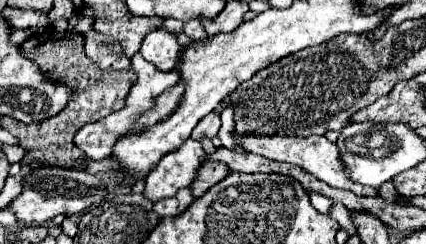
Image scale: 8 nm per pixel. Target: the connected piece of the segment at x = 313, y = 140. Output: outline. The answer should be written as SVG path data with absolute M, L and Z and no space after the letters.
M235 135L235 141L249 153L273 159L273 161L281 161L281 163L291 163L301 167L303 171L315 175L319 181L325 181L331 187L339 187L339 189L347 189L353 191L357 195L365 195L365 197L381 197L379 191L375 191L373 187L363 187L359 183L355 183L347 171L343 171L343 161L339 159L339 149L335 143L327 141L325 137L319 135L311 135L311 137L259 137L259 135L247 135L247 137L239 137Z

